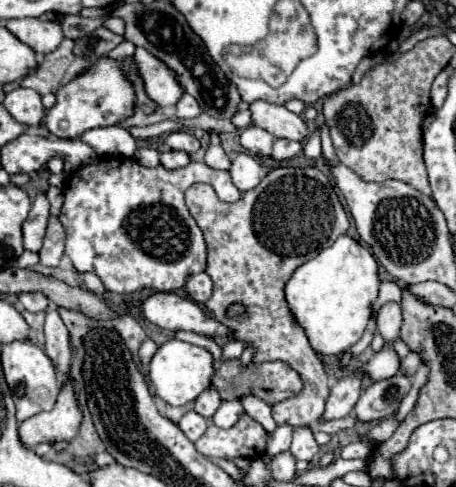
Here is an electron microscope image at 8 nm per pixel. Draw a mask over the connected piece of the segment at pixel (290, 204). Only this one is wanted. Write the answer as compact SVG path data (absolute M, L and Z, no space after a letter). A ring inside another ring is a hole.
M316 167L272 169L258 187L242 193L242 199L230 205L220 201L208 183L196 183L186 191L188 211L206 239L206 273L214 281L212 297L206 301L208 311L234 331L234 339L248 341L258 349L254 363L286 361L304 383L304 389L298 395L272 405L276 425L312 427L320 421L320 415L324 413L324 397L328 397L324 363L310 347L304 329L292 317L284 299L284 285L292 273L322 249L330 247L350 227L348 215L340 205L330 179L318 171L320 169ZM274 251L284 251L284 255ZM232 303L244 305L244 313L234 319L226 315Z

